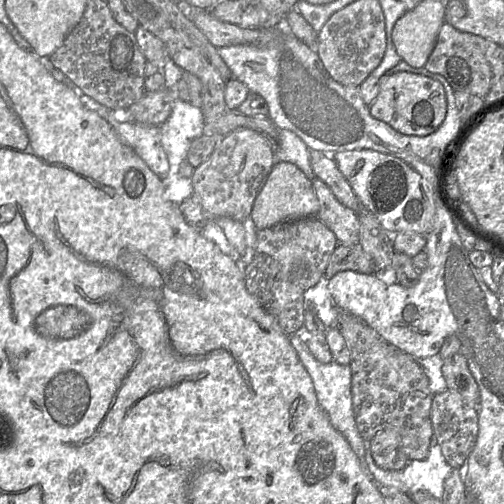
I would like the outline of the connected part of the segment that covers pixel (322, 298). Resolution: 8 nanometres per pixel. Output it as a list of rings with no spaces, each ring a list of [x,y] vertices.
[[[328,279],[321,280],[304,293],[304,311],[307,307],[314,307],[319,319],[327,328],[337,327],[339,310],[328,290]]]

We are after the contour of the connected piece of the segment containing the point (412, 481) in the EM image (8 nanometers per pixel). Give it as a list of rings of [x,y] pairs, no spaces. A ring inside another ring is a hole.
[[[433,445],[424,460],[411,460],[399,471],[398,478],[407,494],[426,492],[436,499],[442,499],[444,483],[453,469],[445,460],[439,446]]]

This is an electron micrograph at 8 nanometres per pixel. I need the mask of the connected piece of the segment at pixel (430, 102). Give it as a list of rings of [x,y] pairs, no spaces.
[[[401,71],[380,77],[379,93],[369,109],[374,118],[402,134],[427,136],[436,131],[444,121],[447,102],[440,82],[423,75]]]

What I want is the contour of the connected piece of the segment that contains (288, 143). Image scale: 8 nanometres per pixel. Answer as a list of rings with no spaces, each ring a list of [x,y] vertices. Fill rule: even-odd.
[[[280,129],[279,145],[273,155],[274,164],[290,162],[303,171],[308,179],[313,180],[316,177],[311,165],[312,151],[295,133]]]

